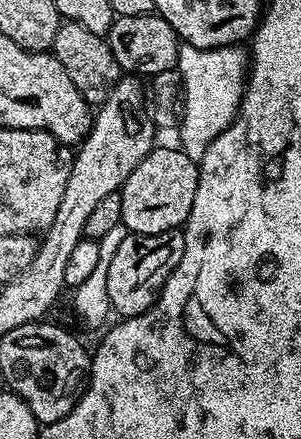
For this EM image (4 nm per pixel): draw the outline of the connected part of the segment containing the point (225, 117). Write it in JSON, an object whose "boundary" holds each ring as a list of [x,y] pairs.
{"boundary":[[[181,43],[178,69],[184,88],[184,125],[179,147],[194,161],[200,161],[216,138],[236,120],[246,89],[250,60],[240,46],[196,48]]]}

